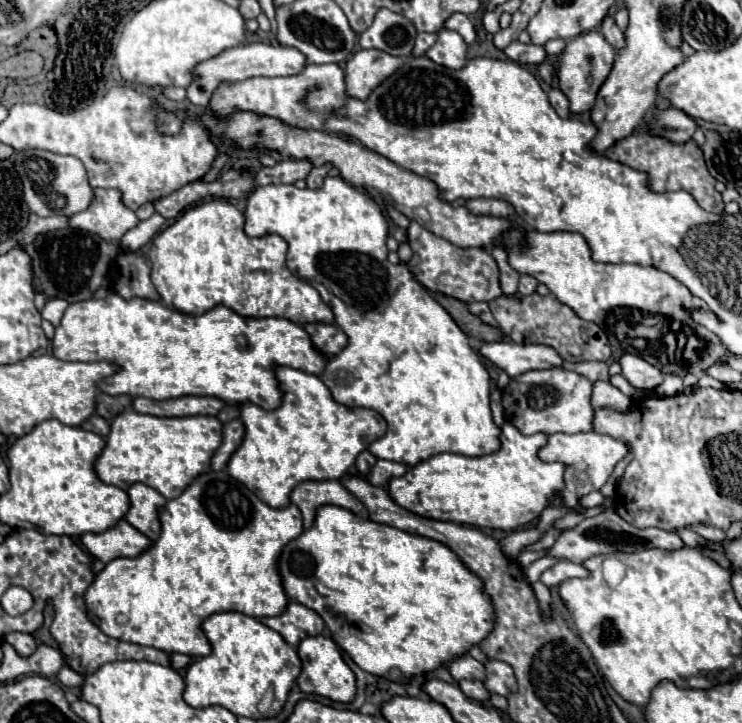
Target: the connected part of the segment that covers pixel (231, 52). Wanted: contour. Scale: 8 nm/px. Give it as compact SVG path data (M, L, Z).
M246 44L246 46L236 46L236 48L228 48L222 54L218 54L216 58L210 58L202 64L196 66L196 80L188 86L188 100L196 106L208 106L212 92L216 90L216 86L220 82L238 82L238 80L246 80L252 76L294 76L298 72L302 72L302 68L306 66L306 56L296 50L296 48L284 48L280 44L272 46L272 44Z

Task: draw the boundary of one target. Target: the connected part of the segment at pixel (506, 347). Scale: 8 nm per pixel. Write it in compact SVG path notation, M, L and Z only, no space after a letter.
M510 340L484 342L478 352L488 358L494 366L502 368L510 378L520 376L528 370L546 370L562 364L562 358L554 348L540 344L520 346Z

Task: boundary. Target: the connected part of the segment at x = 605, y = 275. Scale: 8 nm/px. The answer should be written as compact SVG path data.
M512 226L498 236L498 242L508 252L508 264L516 272L534 276L540 284L548 286L548 290L562 304L572 308L580 318L598 324L606 332L612 348L634 356L642 356L646 362L658 366L660 370L664 370L664 358L660 358L660 352L656 352L656 348L638 348L640 340L634 340L634 326L626 320L624 314L630 312L632 316L636 310L644 314L666 316L670 320L690 322L692 318L686 308L704 308L704 302L694 298L686 286L652 266L594 262L590 258L590 248L586 240L574 232L522 232L516 226Z

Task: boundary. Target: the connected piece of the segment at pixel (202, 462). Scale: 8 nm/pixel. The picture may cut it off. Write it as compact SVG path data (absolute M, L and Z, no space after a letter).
M130 410L118 414L110 428L106 448L96 460L100 480L122 490L142 482L158 490L166 500L178 498L196 476L210 472L210 456L222 444L222 422L216 416L158 418Z

